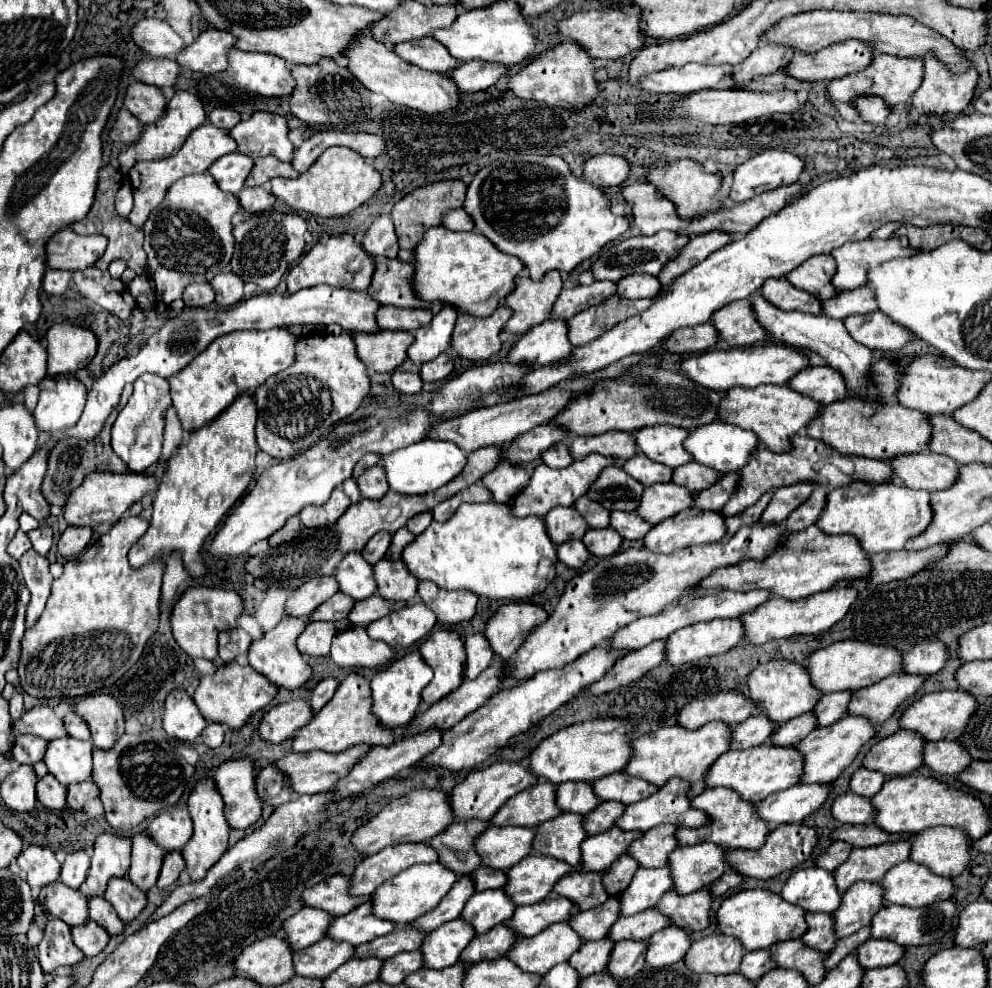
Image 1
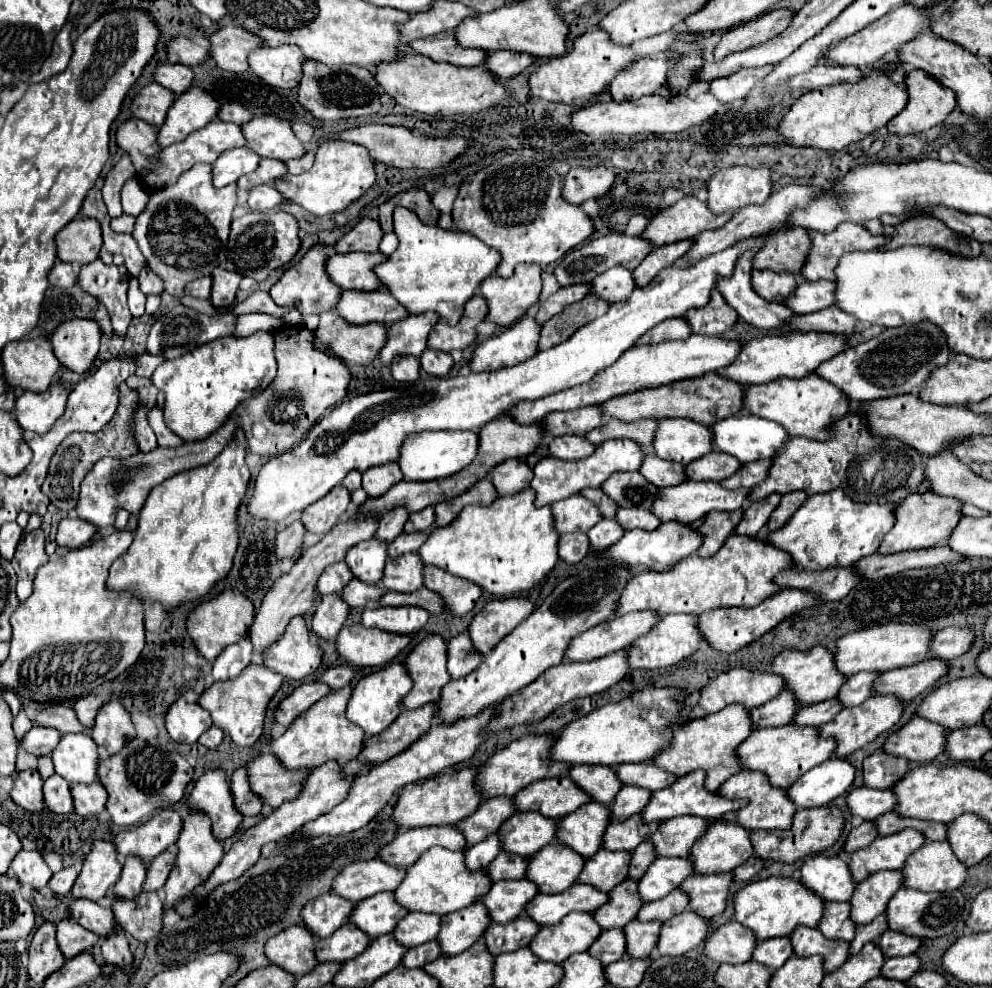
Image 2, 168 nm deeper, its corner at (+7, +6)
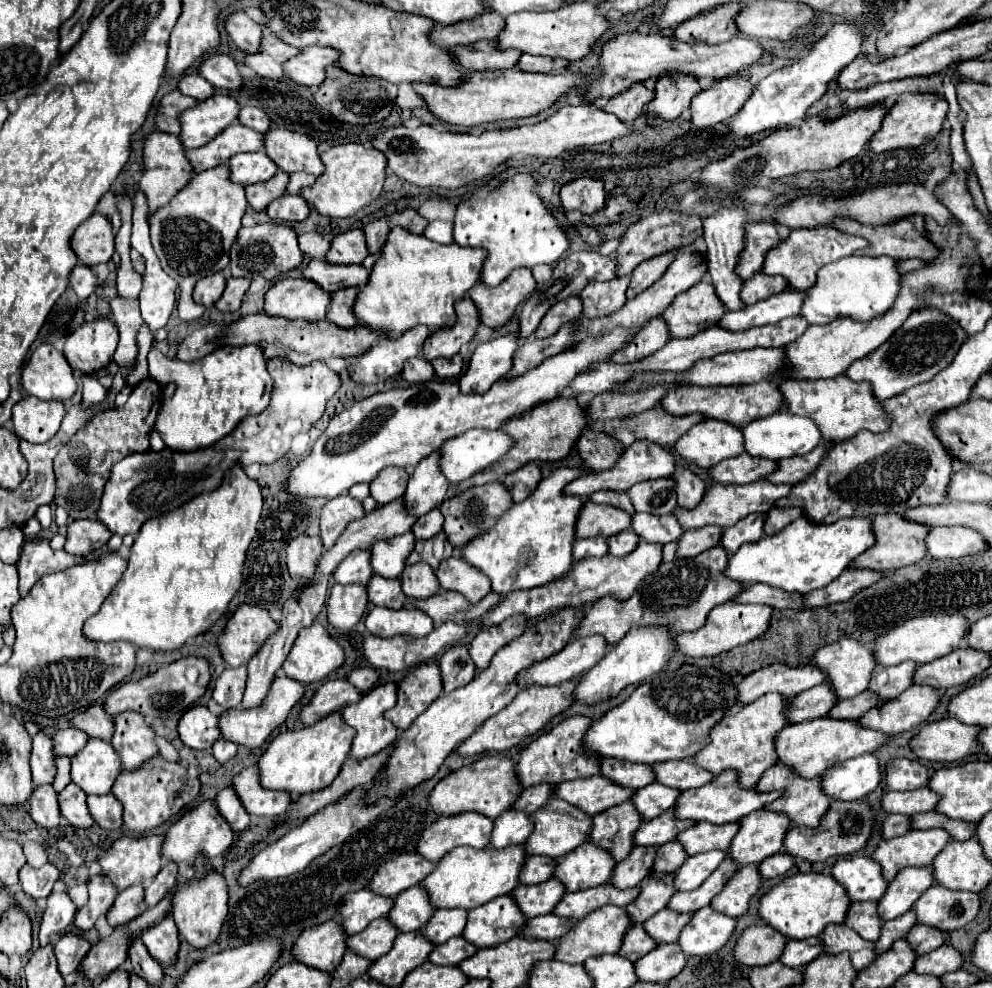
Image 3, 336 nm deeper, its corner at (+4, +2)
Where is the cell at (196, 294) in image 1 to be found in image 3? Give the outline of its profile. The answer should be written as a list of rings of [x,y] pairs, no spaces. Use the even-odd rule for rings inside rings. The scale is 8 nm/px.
[[[221,272],[217,274],[211,274],[211,276],[205,276],[201,278],[197,284],[195,284],[195,290],[193,290],[193,300],[197,304],[205,304],[205,306],[213,306],[219,296],[223,294],[225,290],[225,278]]]

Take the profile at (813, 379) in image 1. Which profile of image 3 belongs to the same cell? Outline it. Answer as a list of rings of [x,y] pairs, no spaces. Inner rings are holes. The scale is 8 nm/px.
[[[917,310],[887,342],[883,342],[883,346],[875,348],[861,360],[855,360],[843,374],[853,382],[869,382],[875,398],[887,400],[893,394],[901,394],[903,390],[909,390],[939,374],[947,364],[951,364],[965,338],[963,328],[943,312]]]

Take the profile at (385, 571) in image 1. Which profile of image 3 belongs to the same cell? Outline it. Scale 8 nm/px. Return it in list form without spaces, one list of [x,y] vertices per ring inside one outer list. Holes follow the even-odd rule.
[[[425,562],[405,566],[405,570],[401,572],[399,578],[401,578],[401,588],[407,598],[421,600],[421,598],[429,598],[441,590],[435,572]]]

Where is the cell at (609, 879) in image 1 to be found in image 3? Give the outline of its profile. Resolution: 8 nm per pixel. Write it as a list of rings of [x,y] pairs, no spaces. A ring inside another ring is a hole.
[[[671,840],[663,846],[657,848],[657,856],[655,856],[655,866],[653,866],[653,872],[673,872],[675,868],[679,868],[683,864],[683,860],[687,858],[685,850],[681,848],[679,842]]]

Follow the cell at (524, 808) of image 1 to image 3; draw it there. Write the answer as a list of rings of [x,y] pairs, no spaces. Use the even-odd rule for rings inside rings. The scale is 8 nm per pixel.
[[[591,776],[581,780],[569,780],[555,786],[555,794],[561,800],[571,802],[573,806],[579,806],[585,814],[599,814],[611,806],[623,804],[631,798],[631,788],[615,786],[611,780],[603,776]]]

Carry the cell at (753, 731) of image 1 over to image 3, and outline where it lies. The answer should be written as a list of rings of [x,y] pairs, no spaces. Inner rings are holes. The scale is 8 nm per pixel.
[[[819,684],[819,686],[813,686],[811,690],[805,690],[803,694],[791,698],[791,702],[785,710],[785,718],[791,724],[823,718],[823,716],[827,716],[827,712],[833,708],[835,702],[837,702],[837,698],[831,692],[831,686]]]

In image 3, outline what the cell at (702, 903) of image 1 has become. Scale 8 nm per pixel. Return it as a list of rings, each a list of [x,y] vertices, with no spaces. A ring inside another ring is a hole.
[[[755,864],[741,866],[731,880],[727,880],[727,886],[711,900],[711,906],[727,916],[741,916],[747,912],[749,898],[757,892],[761,886],[761,876],[757,872]]]

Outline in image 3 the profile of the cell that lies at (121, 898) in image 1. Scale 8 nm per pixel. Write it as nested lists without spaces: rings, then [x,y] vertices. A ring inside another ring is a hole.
[[[171,914],[167,918],[163,918],[163,922],[157,922],[155,926],[143,930],[143,934],[139,938],[143,940],[143,944],[147,946],[149,954],[155,960],[159,960],[163,964],[175,962],[177,948],[179,948],[179,932],[177,932],[177,926],[175,926]]]

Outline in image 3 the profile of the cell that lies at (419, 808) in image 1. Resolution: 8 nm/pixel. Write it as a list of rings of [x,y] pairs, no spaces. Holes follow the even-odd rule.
[[[485,756],[477,760],[473,766],[463,766],[457,772],[449,774],[429,794],[429,806],[439,816],[459,816],[461,812],[477,812],[491,820],[511,808],[515,798],[521,792],[521,784],[515,780],[515,762],[507,756]]]

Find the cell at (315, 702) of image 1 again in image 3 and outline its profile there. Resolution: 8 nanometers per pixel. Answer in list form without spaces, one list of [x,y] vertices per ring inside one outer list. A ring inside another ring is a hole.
[[[357,668],[357,670],[353,670],[353,672],[347,676],[347,680],[349,680],[357,690],[367,692],[367,690],[371,690],[371,688],[377,684],[377,680],[379,680],[379,670],[375,670],[375,668]]]

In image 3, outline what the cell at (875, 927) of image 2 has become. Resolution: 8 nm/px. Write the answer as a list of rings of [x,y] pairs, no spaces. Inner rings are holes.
[[[909,910],[907,914],[903,914],[903,916],[899,916],[899,918],[893,918],[893,920],[889,920],[889,922],[883,922],[881,936],[879,936],[879,940],[875,942],[875,952],[877,952],[877,954],[883,954],[885,950],[889,950],[891,944],[893,944],[895,940],[903,938],[903,936],[909,932],[911,926],[915,926],[915,914],[913,914],[911,910]]]

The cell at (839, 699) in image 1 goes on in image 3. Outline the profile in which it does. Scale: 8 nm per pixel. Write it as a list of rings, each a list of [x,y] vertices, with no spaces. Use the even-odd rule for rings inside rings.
[[[903,662],[899,666],[891,666],[891,668],[877,666],[873,670],[873,676],[869,682],[869,692],[879,694],[881,700],[897,698],[905,688],[911,686],[915,668],[917,668],[915,662]]]

